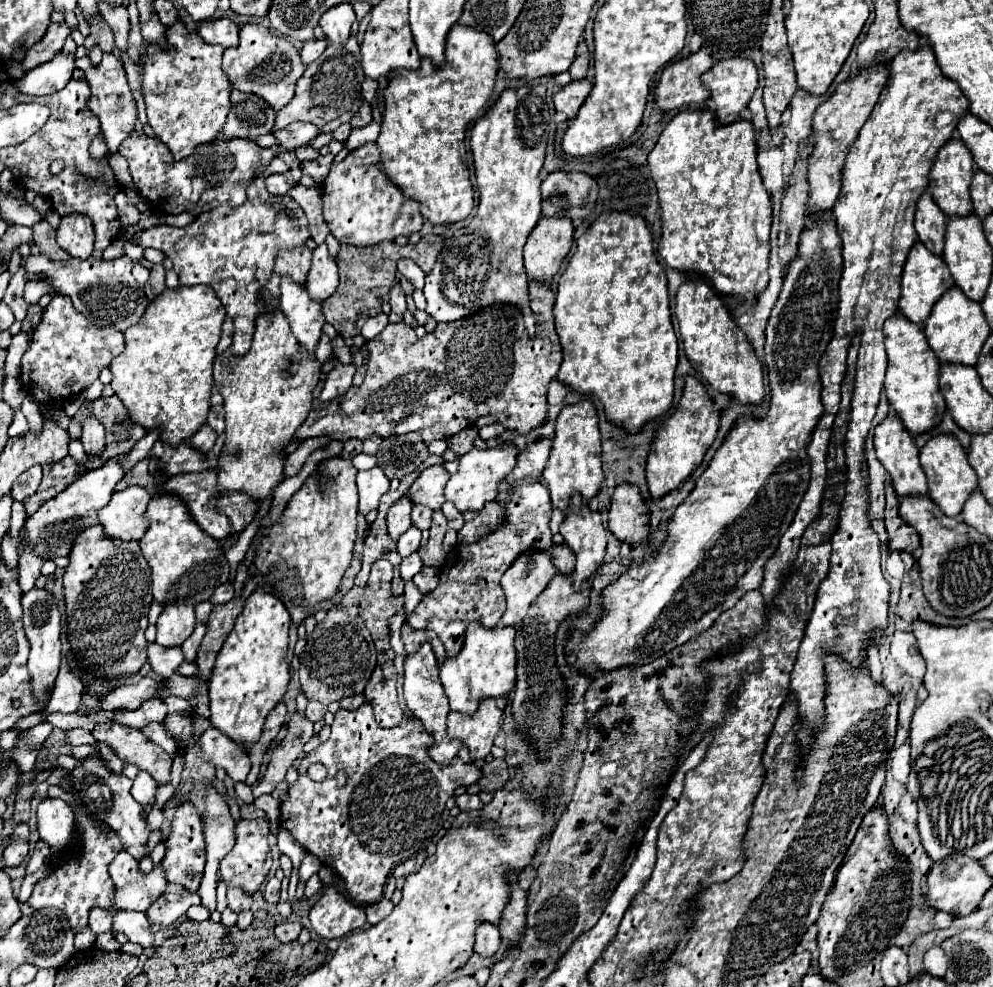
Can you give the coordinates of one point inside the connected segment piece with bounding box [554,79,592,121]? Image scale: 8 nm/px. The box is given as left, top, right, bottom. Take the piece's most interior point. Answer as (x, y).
(568, 100)

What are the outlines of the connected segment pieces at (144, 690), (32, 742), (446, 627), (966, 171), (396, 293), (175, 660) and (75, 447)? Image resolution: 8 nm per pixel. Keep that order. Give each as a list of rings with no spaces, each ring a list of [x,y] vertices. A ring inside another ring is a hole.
[[[142,677],[138,683],[132,683],[128,687],[116,687],[101,698],[101,709],[105,711],[116,711],[116,709],[136,709],[142,705],[142,701],[158,697],[162,683],[148,681],[148,677]]]
[[[40,723],[36,727],[24,729],[18,735],[16,747],[12,749],[12,761],[14,761],[14,765],[20,773],[26,773],[34,767],[34,763],[38,759],[38,753],[40,753],[40,747],[48,739],[50,731],[52,731],[50,723]]]
[[[524,481],[522,485],[516,485],[514,491],[510,493],[508,517],[502,529],[496,529],[494,533],[490,533],[488,537],[472,545],[452,547],[444,567],[440,569],[438,587],[422,597],[414,613],[408,617],[408,625],[412,629],[422,629],[422,631],[432,629],[444,643],[448,657],[456,657],[462,651],[464,633],[472,621],[478,621],[486,629],[496,627],[496,623],[500,621],[506,609],[500,577],[504,575],[506,569],[510,569],[510,565],[522,553],[552,551],[554,543],[552,543],[552,531],[548,525],[550,515],[552,515],[552,503],[544,481]],[[514,509],[522,509],[522,515],[518,515],[518,511]]]
[[[960,139],[946,141],[936,155],[936,161],[930,169],[930,183],[928,183],[928,193],[934,197],[934,201],[946,215],[970,215],[972,205],[970,205],[968,189],[970,189],[972,173],[974,173],[974,161],[970,149],[962,145]]]
[[[396,285],[396,287],[392,289],[392,293],[390,293],[390,307],[392,307],[392,311],[394,311],[396,315],[400,315],[400,317],[406,313],[406,299],[404,299],[404,293],[402,293],[400,285]]]
[[[148,643],[148,663],[156,675],[168,679],[182,663],[182,651],[180,647],[166,649],[158,643]]]
[[[70,439],[70,455],[72,455],[72,459],[80,465],[80,475],[84,475],[84,473],[88,473],[90,469],[86,467],[86,459],[88,459],[88,455],[84,453],[84,447],[82,447],[82,443],[80,441],[74,441],[74,439]]]

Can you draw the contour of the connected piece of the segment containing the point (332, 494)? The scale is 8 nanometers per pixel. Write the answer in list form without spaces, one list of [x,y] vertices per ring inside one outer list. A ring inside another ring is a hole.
[[[330,457],[320,463],[318,471],[324,475],[332,475],[334,483],[320,491],[316,477],[310,475],[288,501],[280,521],[270,523],[268,517],[264,517],[260,523],[264,539],[254,559],[254,565],[258,569],[254,575],[254,583],[258,583],[262,589],[272,593],[286,605],[294,625],[300,625],[312,607],[336,597],[342,585],[342,577],[352,561],[356,541],[358,469],[350,459]]]

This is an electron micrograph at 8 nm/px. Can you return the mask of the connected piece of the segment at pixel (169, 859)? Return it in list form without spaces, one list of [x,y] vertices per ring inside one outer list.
[[[184,803],[176,811],[176,817],[172,821],[172,831],[170,831],[168,839],[166,839],[166,855],[162,859],[166,879],[170,883],[182,885],[190,893],[196,893],[198,887],[200,887],[200,879],[202,879],[202,871],[204,871],[204,861],[206,861],[206,853],[204,853],[202,819],[200,819],[200,815],[198,815],[198,811],[196,811],[196,807],[192,803]]]

